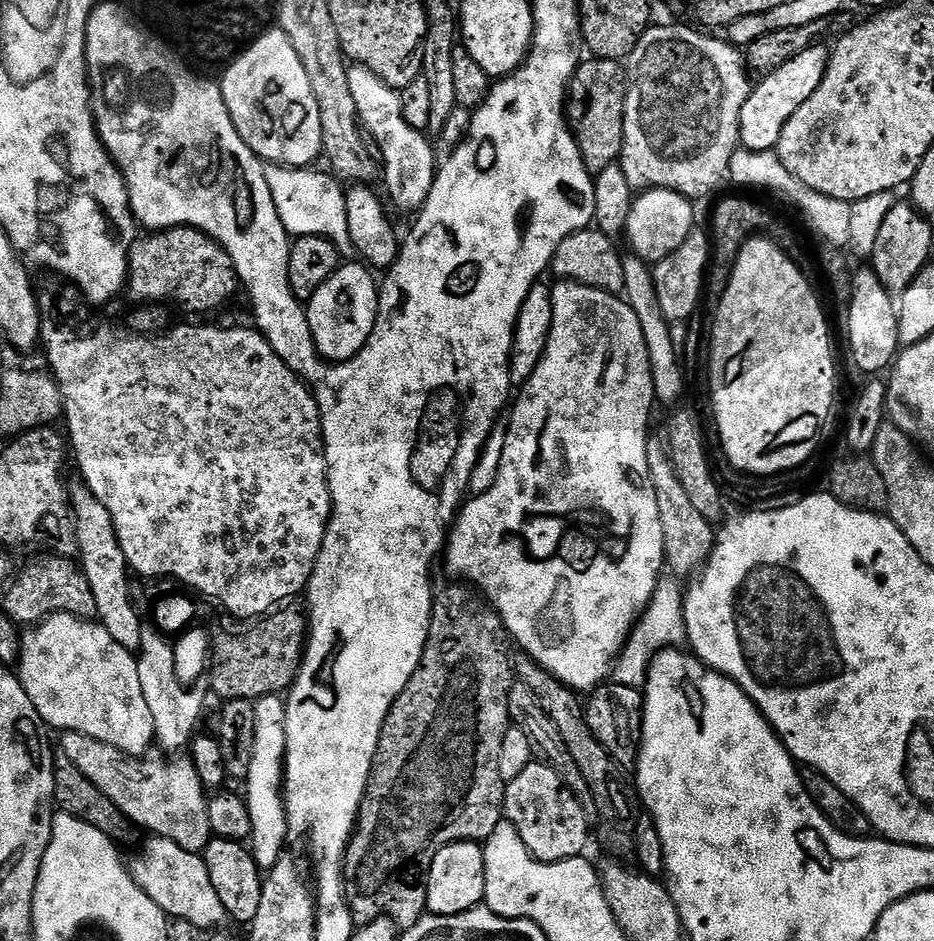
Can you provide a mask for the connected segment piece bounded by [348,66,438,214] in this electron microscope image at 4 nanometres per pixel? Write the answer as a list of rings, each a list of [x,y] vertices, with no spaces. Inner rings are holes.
[[[352,66],[348,68],[348,82],[350,94],[354,94],[354,106],[360,115],[363,131],[378,149],[378,156],[382,161],[382,180],[384,176],[388,196],[392,199],[391,207],[401,208],[404,212],[412,212],[411,214],[419,213],[434,186],[438,171],[438,159],[436,160],[431,142],[427,140],[429,137],[424,132],[414,130],[414,126],[406,122],[402,114],[400,92],[382,82],[378,74],[368,68]]]

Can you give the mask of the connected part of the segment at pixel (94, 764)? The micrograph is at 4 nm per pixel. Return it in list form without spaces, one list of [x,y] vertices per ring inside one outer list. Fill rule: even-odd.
[[[64,732],[61,737],[59,751],[66,758],[70,758],[70,762],[74,762],[74,766],[78,766],[78,770],[82,770],[82,774],[91,784],[98,786],[98,790],[102,790],[102,794],[106,794],[106,798],[110,798],[110,802],[114,802],[114,806],[118,806],[120,813],[127,816],[137,829],[144,831],[145,828],[145,833],[170,838],[170,842],[178,842],[178,846],[182,846],[182,850],[191,852],[203,853],[208,843],[213,840],[214,833],[208,814],[208,796],[198,778],[198,770],[194,770],[191,759],[164,758],[168,760],[159,760],[158,757],[152,756],[153,754],[137,758],[119,752],[114,746],[110,746],[106,742],[98,742],[86,734]]]

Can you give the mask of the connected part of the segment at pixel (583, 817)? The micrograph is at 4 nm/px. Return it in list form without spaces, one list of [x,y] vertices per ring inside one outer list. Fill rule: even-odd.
[[[533,762],[526,766],[526,770],[522,770],[522,774],[518,774],[518,778],[505,783],[504,820],[512,824],[514,830],[518,830],[518,838],[526,842],[526,850],[530,850],[532,857],[547,864],[557,864],[575,856],[584,856],[588,836],[590,840],[590,817],[582,810],[576,795],[565,786],[560,775],[547,762]]]

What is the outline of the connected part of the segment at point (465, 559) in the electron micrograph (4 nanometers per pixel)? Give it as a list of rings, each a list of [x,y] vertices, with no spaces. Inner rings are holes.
[[[560,282],[552,288],[552,305],[554,306],[554,322],[550,330],[550,338],[546,342],[546,350],[542,362],[538,366],[538,370],[534,370],[534,374],[527,380],[525,384],[519,389],[520,397],[511,405],[512,417],[506,420],[508,433],[506,434],[506,442],[502,451],[501,465],[498,466],[497,480],[494,482],[490,490],[486,490],[481,496],[472,496],[461,507],[449,533],[446,541],[446,557],[448,556],[448,568],[453,572],[453,577],[459,578],[461,581],[467,582],[471,587],[479,590],[484,599],[495,608],[500,620],[504,624],[504,629],[507,630],[509,637],[513,641],[520,643],[519,651],[523,655],[528,656],[536,663],[542,665],[551,676],[558,679],[580,694],[591,693],[592,689],[599,688],[601,684],[609,679],[610,673],[613,669],[613,664],[616,663],[617,656],[623,651],[625,644],[628,641],[629,633],[637,624],[637,620],[643,615],[645,609],[651,601],[651,596],[655,592],[656,583],[662,577],[665,571],[664,559],[664,544],[661,515],[658,514],[658,503],[654,494],[654,486],[651,485],[650,468],[647,466],[647,444],[650,437],[648,431],[648,423],[652,420],[652,404],[657,403],[656,391],[654,390],[654,378],[650,370],[650,354],[646,350],[646,338],[642,338],[642,326],[639,325],[638,315],[634,312],[628,301],[621,298],[619,295],[611,292],[603,292],[597,288],[591,288],[585,284],[573,284],[571,282]]]

